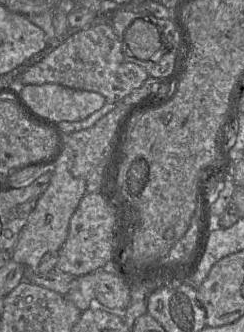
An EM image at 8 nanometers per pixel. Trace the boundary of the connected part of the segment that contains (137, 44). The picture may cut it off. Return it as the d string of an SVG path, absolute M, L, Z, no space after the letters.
M143 19L134 20L127 28L125 42L133 55L140 60L158 61L163 54L172 55L173 46L169 50L162 44L161 32L157 25Z

